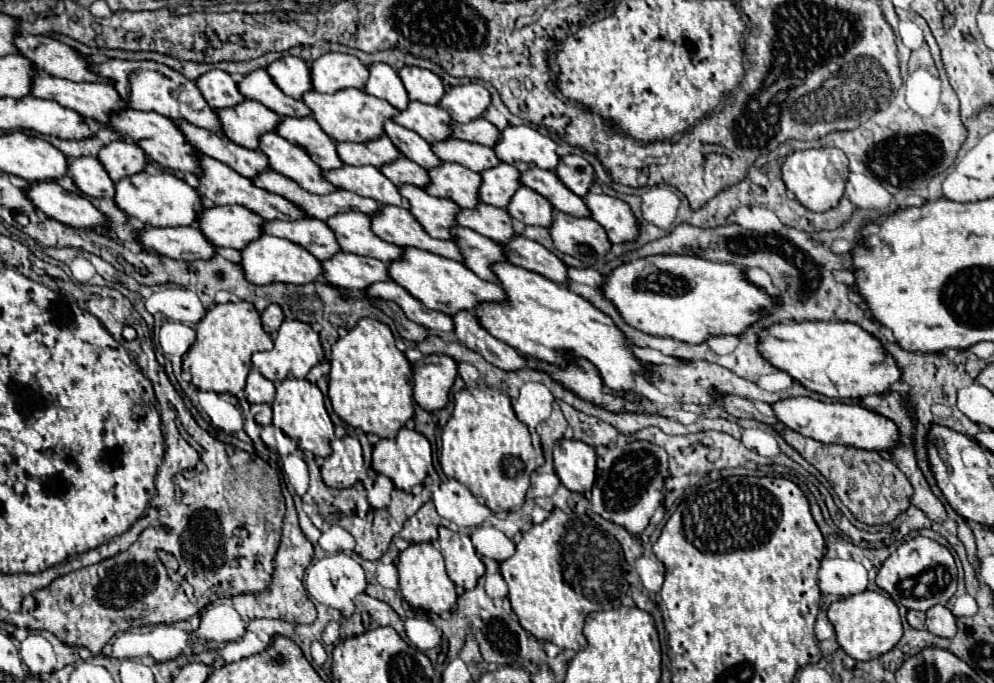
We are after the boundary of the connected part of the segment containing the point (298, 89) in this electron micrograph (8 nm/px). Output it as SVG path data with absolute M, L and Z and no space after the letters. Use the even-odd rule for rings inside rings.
M284 55L282 59L274 61L274 65L270 65L270 69L266 69L274 83L290 97L294 99L302 99L304 93L312 91L312 67L300 59L300 57L292 57L292 55Z

